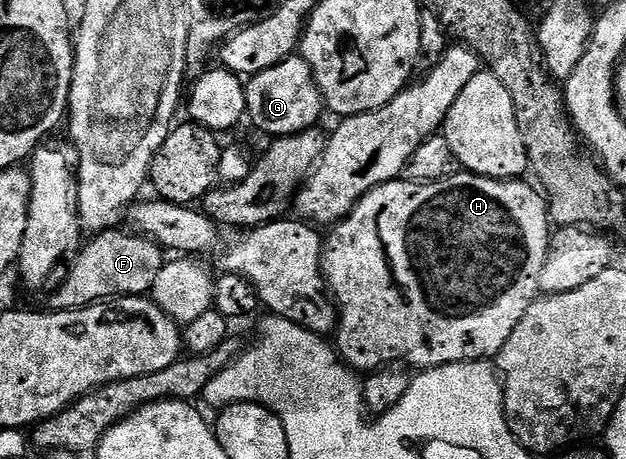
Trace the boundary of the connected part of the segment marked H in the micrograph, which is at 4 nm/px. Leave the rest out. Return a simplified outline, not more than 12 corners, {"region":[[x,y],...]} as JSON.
{"region":[[463,170],[367,192],[320,268],[371,374],[491,361],[547,199]]}

